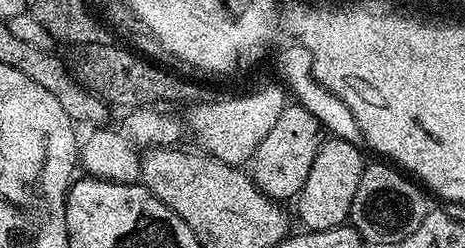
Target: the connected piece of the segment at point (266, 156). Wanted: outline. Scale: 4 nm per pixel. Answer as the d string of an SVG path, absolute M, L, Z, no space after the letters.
M286 104L280 112L280 120L276 120L268 136L260 140L260 148L256 148L252 159L252 177L260 192L275 200L297 199L323 141L324 129L320 120L299 104Z

